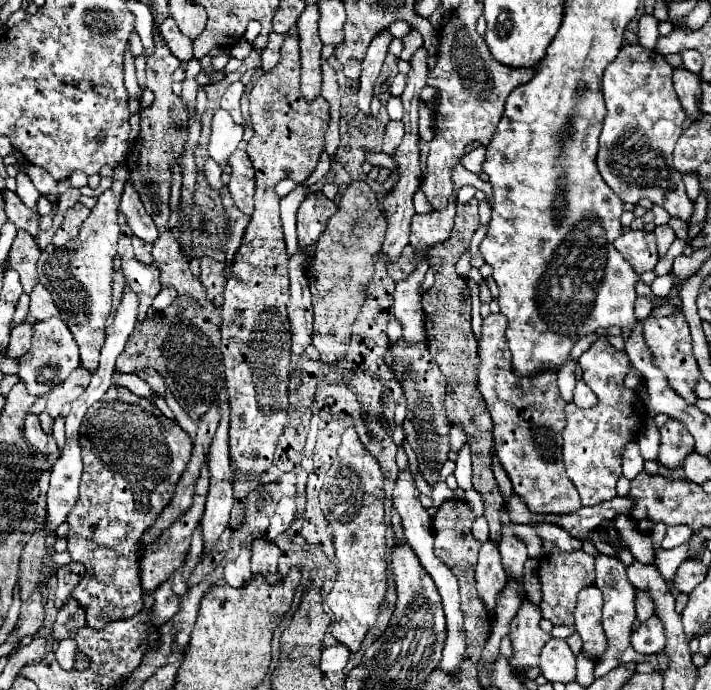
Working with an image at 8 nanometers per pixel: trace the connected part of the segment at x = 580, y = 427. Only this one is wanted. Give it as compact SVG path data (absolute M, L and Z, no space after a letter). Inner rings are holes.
M598 337L588 351L580 355L578 365L582 367L582 381L598 395L600 403L592 409L567 403L566 427L562 431L562 459L568 477L580 493L582 505L598 505L616 497L616 479L622 473L620 451L628 441L638 437L638 431L646 421L646 407L634 391L622 385L624 375L630 371L628 355L624 351L616 351L606 337Z

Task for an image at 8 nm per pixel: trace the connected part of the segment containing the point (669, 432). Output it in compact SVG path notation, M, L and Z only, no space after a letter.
M668 417L666 425L660 429L662 433L662 443L660 443L660 453L658 461L666 467L680 467L682 459L694 451L694 439L688 435L688 429L682 427L678 419Z

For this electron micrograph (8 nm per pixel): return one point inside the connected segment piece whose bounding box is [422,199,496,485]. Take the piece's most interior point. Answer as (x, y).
(451, 342)

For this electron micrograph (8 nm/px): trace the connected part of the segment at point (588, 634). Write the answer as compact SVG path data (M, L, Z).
M588 585L584 587L584 591L580 591L578 605L574 611L576 617L574 625L584 643L582 653L588 655L588 659L592 661L598 661L608 647L604 627L602 627L602 615L600 615L602 603L604 597L600 595L600 589L596 585Z

